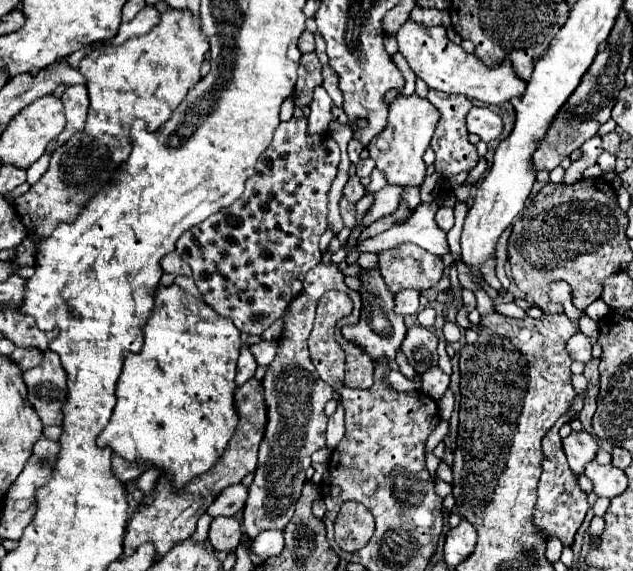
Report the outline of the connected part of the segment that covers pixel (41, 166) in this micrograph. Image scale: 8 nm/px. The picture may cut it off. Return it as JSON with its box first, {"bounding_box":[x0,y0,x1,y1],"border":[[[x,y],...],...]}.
{"bounding_box":[27,151,51,185],"border":[[[47,151],[35,165],[31,165],[29,169],[27,169],[27,181],[33,185],[35,181],[39,181],[39,177],[47,171],[47,167],[49,167],[49,159],[51,159],[51,153]]]}

